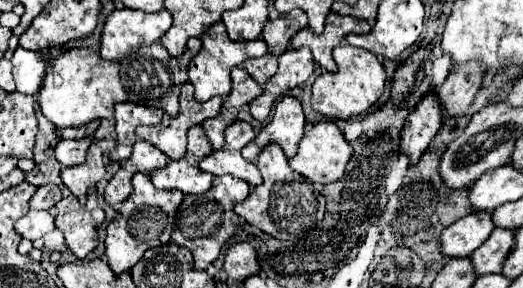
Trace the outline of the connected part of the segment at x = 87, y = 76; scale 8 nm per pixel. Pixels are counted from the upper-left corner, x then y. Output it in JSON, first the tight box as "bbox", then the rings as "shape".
{"bbox":[38,47,128,129],"shape":[[[74,47],[68,49],[66,53],[58,55],[52,61],[52,67],[48,67],[48,75],[40,87],[38,93],[38,101],[40,101],[40,109],[42,115],[52,121],[56,125],[56,129],[64,129],[64,127],[80,127],[92,119],[110,119],[114,115],[114,103],[120,101],[128,101],[128,93],[120,83],[120,63],[118,61],[106,61],[102,59],[98,53],[94,53],[88,47]]]}

